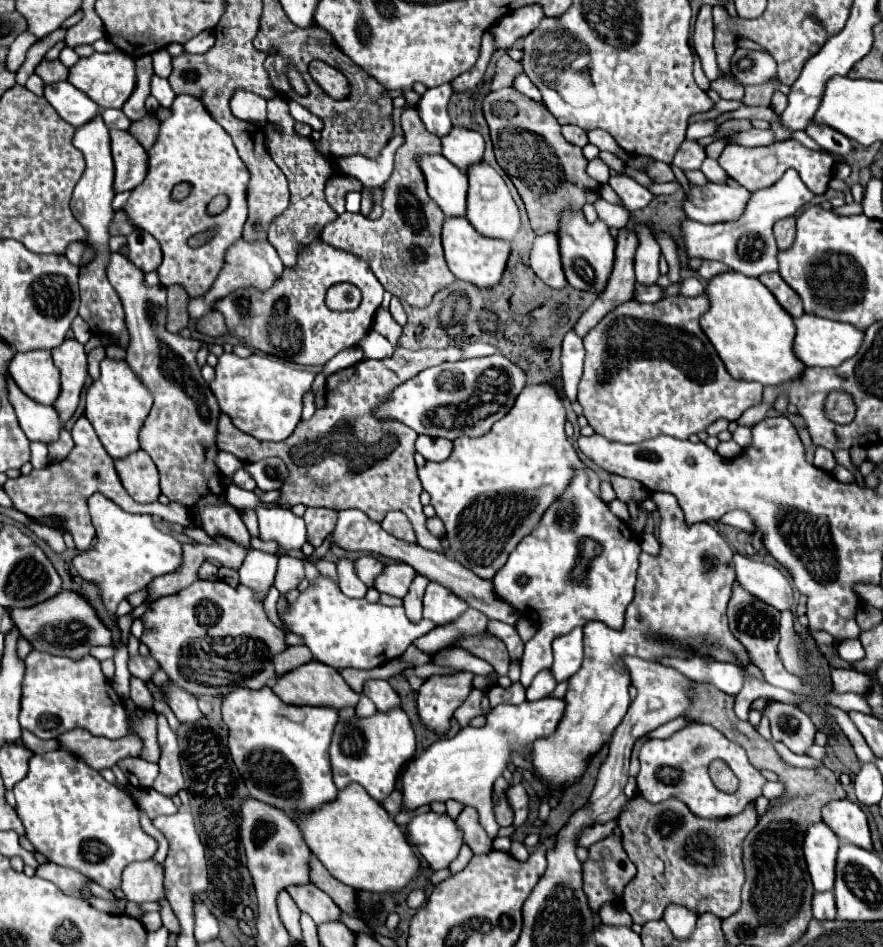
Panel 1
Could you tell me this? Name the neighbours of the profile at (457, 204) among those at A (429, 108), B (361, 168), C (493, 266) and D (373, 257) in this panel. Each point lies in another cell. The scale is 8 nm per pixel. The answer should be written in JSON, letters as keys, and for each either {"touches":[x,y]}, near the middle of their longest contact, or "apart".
{"A":"apart","B":"apart","C":{"touches":[454,215]},"D":{"touches":[424,180]}}

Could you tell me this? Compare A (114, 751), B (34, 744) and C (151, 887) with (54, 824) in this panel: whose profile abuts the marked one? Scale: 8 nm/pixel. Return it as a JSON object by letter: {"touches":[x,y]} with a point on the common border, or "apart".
{"A":{"touches":[78,758]},"B":{"touches":[44,751]},"C":{"touches":[127,866]}}

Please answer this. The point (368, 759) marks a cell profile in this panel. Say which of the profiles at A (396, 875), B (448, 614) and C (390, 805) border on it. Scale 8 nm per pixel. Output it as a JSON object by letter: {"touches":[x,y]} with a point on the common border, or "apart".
{"A":{"touches":[360,786]},"B":"apart","C":{"touches":[387,796]}}

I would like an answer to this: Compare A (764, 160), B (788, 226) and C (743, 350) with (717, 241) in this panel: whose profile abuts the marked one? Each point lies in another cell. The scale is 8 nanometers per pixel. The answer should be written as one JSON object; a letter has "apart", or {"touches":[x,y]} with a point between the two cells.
{"A":{"touches":[781,178]},"B":{"touches":[781,218]},"C":{"touches":[743,273]}}

